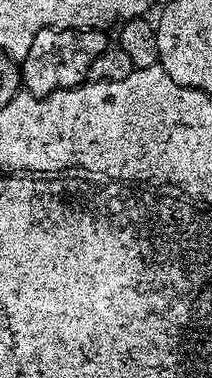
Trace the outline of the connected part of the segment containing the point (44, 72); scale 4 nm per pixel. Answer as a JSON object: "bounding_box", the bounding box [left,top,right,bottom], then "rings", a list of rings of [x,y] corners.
{"bounding_box":[19,29,110,97],"rings":[[[40,29],[35,39],[31,39],[31,47],[24,50],[19,61],[24,92],[31,93],[34,97],[45,97],[57,89],[74,89],[75,86],[82,84],[88,78],[91,63],[95,63],[95,58],[110,48],[110,38],[108,41],[103,34],[101,29]]]}

